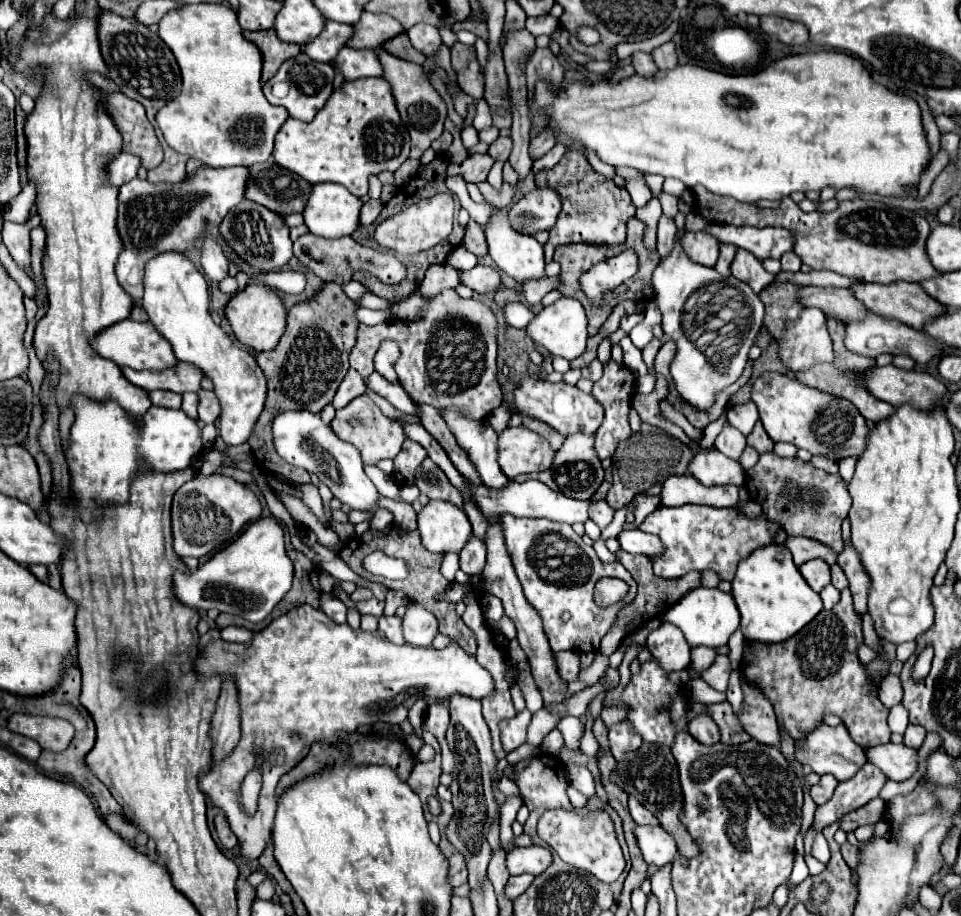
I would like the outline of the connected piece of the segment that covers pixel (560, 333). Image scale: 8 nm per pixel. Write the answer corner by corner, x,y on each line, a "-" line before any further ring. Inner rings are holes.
559,298
555,304
545,306
537,312
537,316
527,324
527,336
549,350
553,356
561,356
565,360
573,360
583,354
587,342
587,316
579,300
573,298

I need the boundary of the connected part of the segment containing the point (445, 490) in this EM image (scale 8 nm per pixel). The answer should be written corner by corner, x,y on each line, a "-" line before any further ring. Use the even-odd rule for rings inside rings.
429,458
419,468
417,488
421,490
421,494
425,494
431,500
447,500
447,502
453,502
459,508
463,506
459,492
455,492
455,488
449,484
443,470
439,466
435,466

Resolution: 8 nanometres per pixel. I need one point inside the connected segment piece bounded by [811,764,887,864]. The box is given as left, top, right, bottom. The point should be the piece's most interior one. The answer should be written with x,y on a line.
865,785

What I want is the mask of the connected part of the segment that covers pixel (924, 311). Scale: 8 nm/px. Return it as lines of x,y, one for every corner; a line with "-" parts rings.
855,282
851,288
853,296
857,296
857,300
867,308
867,310
873,310
873,312
881,312
883,316
887,318
893,318
893,320
899,320
915,330
923,328
923,324
927,320
933,320
935,316
939,316
939,312
945,312
945,306
939,306
937,300
933,300
919,284
913,284
913,282
893,282
893,284
867,284
867,282

